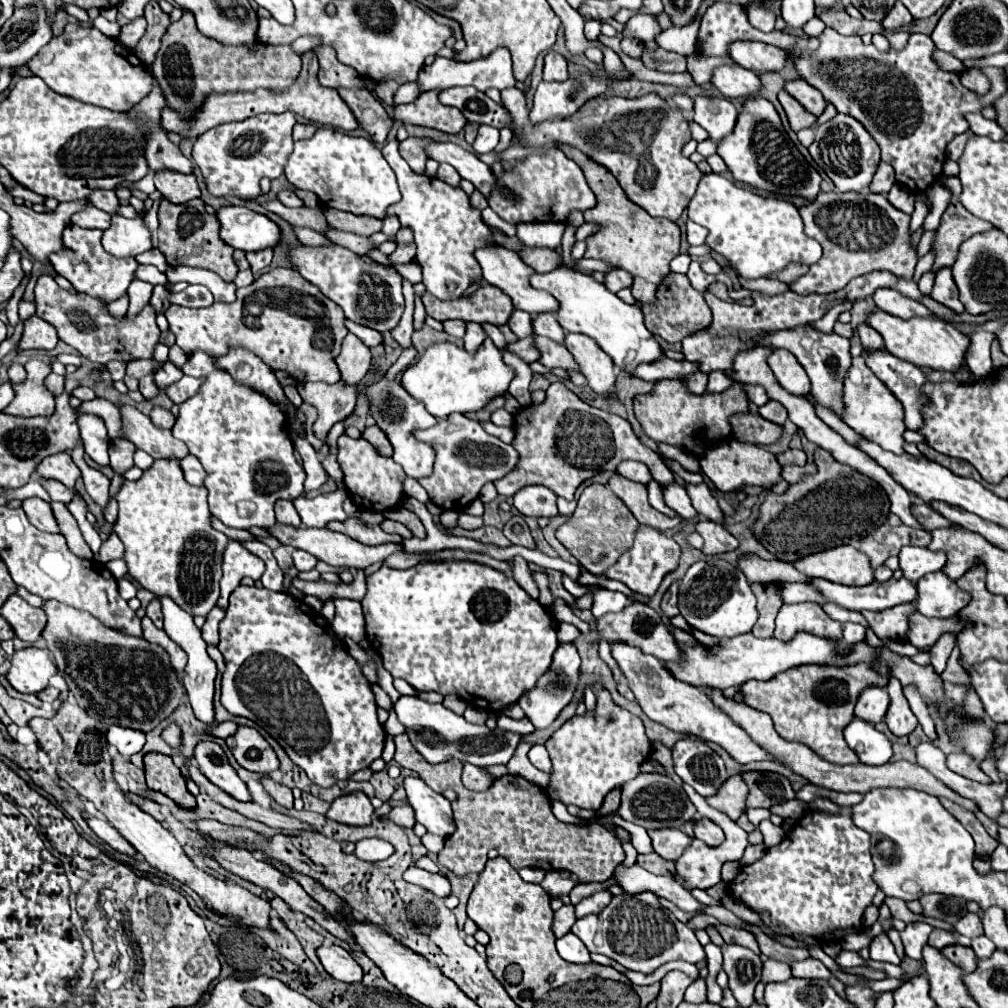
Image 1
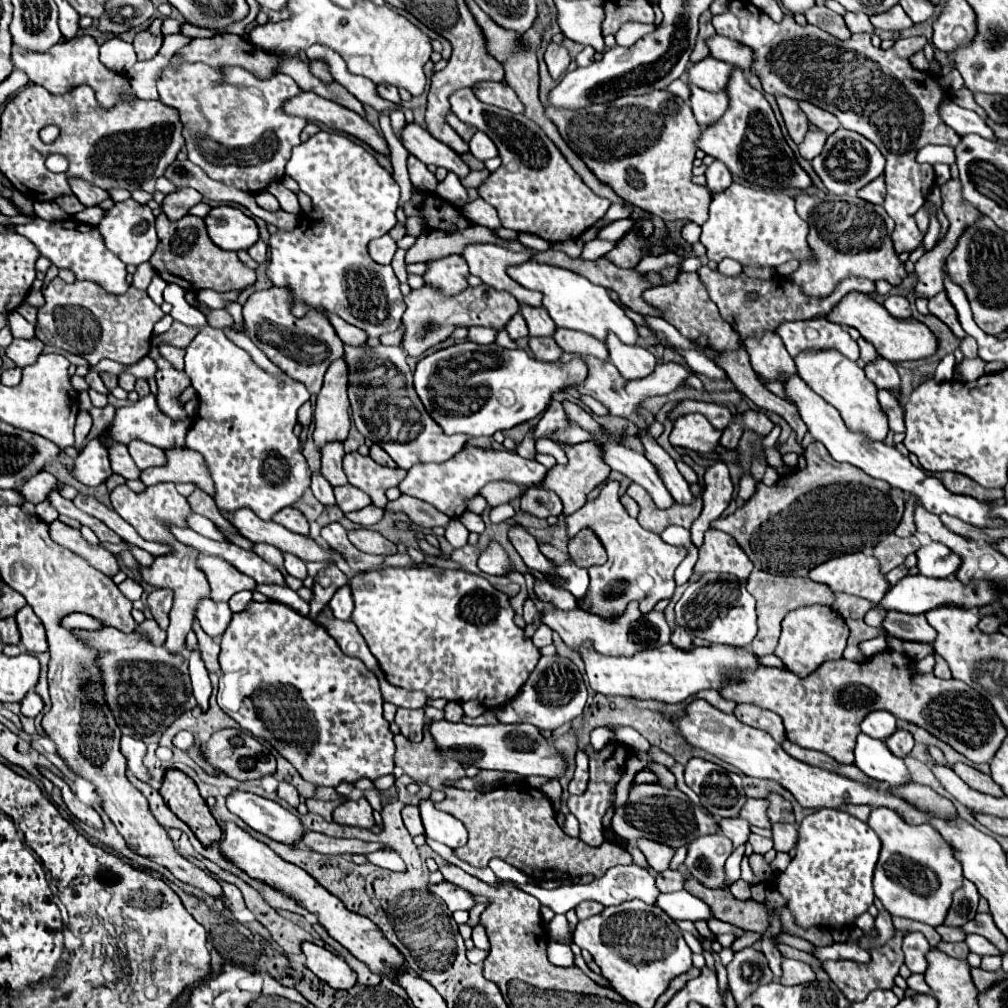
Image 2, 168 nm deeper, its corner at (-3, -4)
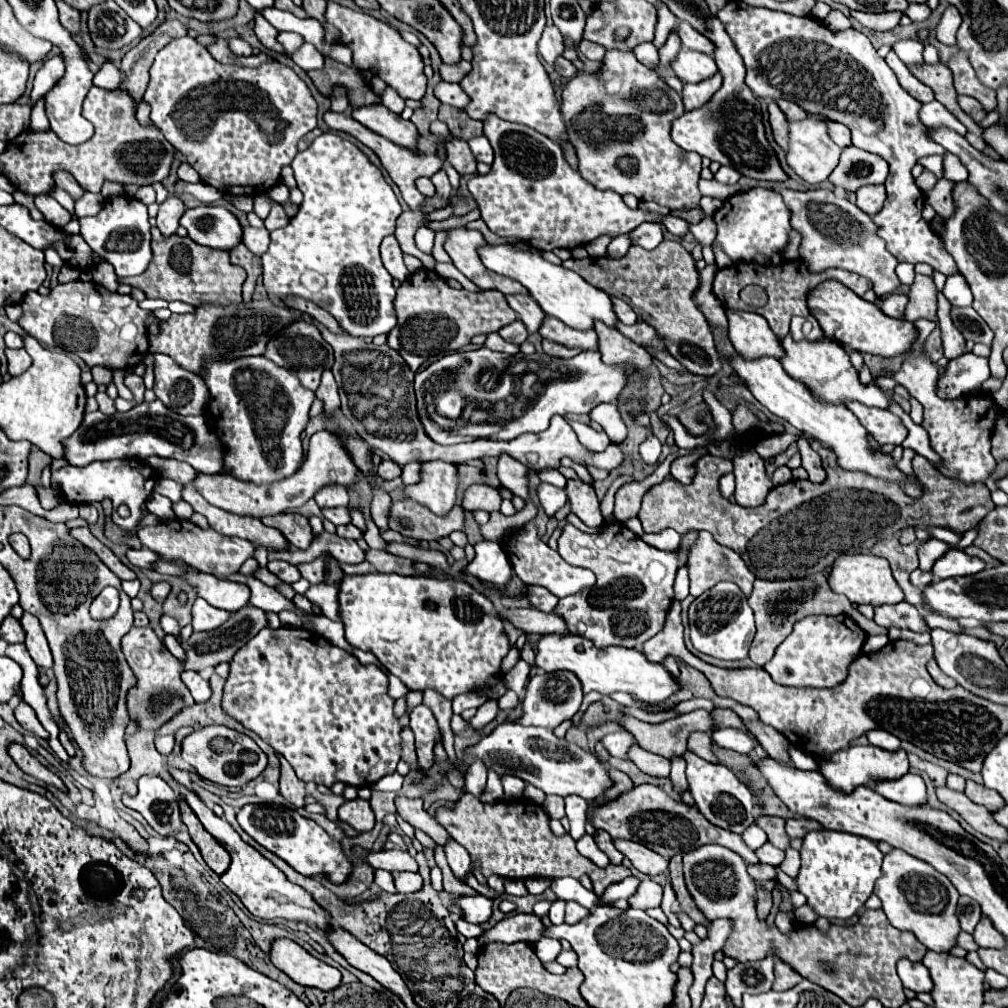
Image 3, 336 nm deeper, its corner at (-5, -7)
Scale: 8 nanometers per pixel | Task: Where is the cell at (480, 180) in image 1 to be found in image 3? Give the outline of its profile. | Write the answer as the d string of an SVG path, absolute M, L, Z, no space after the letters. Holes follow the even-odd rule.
M371 104L371 106L353 106L351 108L351 116L361 122L363 126L367 126L369 130L377 132L379 136L399 144L399 146L407 146L413 148L417 144L417 128L413 126L413 122L403 120L399 114L393 114L389 108L385 108L383 104Z

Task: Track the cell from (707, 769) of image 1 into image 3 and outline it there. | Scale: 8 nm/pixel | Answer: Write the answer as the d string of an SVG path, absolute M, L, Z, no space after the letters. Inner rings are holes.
M685 752L683 758L687 760L687 780L689 780L689 792L695 798L695 806L699 812L713 824L723 830L743 834L747 826L755 824L753 816L753 794L749 792L747 786L743 786L737 776L721 764L711 764L705 762L703 758L695 756L693 752Z

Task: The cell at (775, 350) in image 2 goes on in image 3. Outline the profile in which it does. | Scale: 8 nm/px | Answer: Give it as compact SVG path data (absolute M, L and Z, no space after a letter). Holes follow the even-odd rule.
M725 310L725 314L727 336L741 356L749 360L759 356L783 356L783 348L763 316L745 310Z

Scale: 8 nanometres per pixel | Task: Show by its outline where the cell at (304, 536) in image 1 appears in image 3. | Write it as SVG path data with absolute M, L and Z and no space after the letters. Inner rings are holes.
M191 484L183 488L183 500L189 502L197 514L205 516L209 526L219 534L245 538L245 540L249 540L249 542L253 542L257 546L265 546L265 548L271 548L271 550L289 548L283 534L277 534L277 530L265 526L259 518L237 516L237 514L229 514L229 512L225 512L221 508L215 508Z

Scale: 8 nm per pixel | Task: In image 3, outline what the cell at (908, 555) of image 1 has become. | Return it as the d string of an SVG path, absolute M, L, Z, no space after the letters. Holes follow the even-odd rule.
M951 550L947 552L943 558L939 558L933 566L933 576L937 580L943 578L959 578L959 576L969 576L969 574L977 574L985 568L985 562L977 556L969 556L965 552L957 552Z

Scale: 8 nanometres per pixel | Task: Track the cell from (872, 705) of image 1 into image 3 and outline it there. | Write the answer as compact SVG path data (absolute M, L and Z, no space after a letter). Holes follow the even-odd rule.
M871 730L867 734L867 738L869 738L871 746L883 748L883 750L897 750L899 748L899 740L893 734L885 732L885 730Z

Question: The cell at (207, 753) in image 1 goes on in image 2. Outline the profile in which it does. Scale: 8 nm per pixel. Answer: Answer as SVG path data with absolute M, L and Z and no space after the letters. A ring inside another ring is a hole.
M233 791L231 795L227 795L227 809L241 817L255 831L261 831L271 839L287 845L297 843L305 833L301 821L291 811L271 799L253 793Z

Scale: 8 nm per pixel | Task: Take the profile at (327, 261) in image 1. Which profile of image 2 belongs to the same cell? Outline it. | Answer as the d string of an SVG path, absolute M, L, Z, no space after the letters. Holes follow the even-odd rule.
M319 131L317 135L309 137L305 143L293 147L291 159L289 159L289 163L287 163L287 167L285 167L285 173L297 181L299 189L301 189L303 193L307 193L307 195L311 197L311 203L313 203L313 211L307 213L307 215L301 215L301 217L299 217L299 225L297 225L293 231L279 231L277 235L271 235L271 241L269 241L271 251L269 251L267 275L269 275L269 279L273 281L273 285L277 285L277 287L289 287L289 289L293 291L293 297L295 297L293 315L299 315L299 317L301 317L301 315L305 315L305 311L307 311L309 307L315 307L315 309L323 307L325 311L339 315L343 321L347 321L347 323L363 329L369 337L381 337L383 333L395 331L395 329L401 325L401 315L403 315L403 311L405 311L403 295L401 295L401 291L399 291L399 279L395 277L395 271L393 271L391 265L379 265L379 263L375 263L375 261L369 257L369 253L367 253L367 243L369 243L371 239L383 237L383 235L397 223L395 211L397 211L397 201L399 201L399 185L397 185L397 181L393 179L393 175L391 175L387 169L383 169L383 167L379 165L379 161L375 159L375 155L371 155L369 151L365 151L361 145L357 145L357 143L351 141L351 139L347 139L345 135L337 135L337 133L329 133L329 131Z

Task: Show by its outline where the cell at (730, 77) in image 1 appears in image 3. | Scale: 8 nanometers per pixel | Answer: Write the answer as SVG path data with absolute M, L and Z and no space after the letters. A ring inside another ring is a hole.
M683 48L681 54L677 54L673 60L671 70L677 74L677 78L681 78L681 82L701 82L717 72L717 64L709 54Z

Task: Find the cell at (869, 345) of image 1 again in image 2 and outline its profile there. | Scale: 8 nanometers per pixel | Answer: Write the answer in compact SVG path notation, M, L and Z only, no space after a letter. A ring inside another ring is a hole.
M881 355L865 365L865 373L879 389L899 389L899 373L895 365L887 359L881 359Z

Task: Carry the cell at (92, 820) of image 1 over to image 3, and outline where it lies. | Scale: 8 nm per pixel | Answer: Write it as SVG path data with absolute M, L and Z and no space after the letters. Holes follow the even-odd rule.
M11 744L11 746L9 746L9 756L13 758L13 762L15 762L25 774L29 774L29 776L33 776L33 778L39 778L39 780L43 780L43 782L55 784L55 786L61 788L61 790L67 790L65 784L61 782L61 778L59 778L57 774L53 774L49 768L45 768L39 760L35 760L35 758L27 752L25 746L21 746L21 744Z

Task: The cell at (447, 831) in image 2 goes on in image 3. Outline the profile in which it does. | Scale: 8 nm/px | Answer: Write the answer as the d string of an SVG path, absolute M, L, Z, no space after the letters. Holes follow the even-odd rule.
M449 840L449 844L443 846L443 850L447 854L447 862L449 862L453 874L461 882L467 882L467 876L471 872L471 856L469 856L469 852L461 844L457 844L455 840Z

